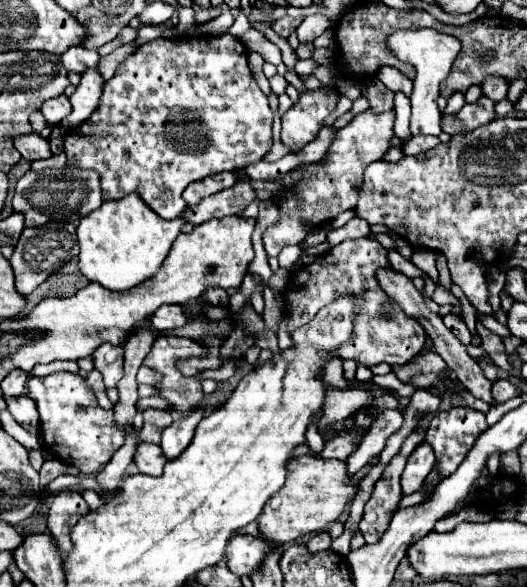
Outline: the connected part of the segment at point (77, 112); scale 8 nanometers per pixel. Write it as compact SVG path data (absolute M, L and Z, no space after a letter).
M88 67L82 73L82 81L70 97L72 113L60 123L64 129L76 127L78 123L84 123L92 115L92 111L98 107L98 99L102 95L102 85L104 85L104 79L102 79L98 67Z

